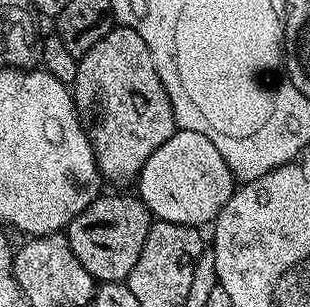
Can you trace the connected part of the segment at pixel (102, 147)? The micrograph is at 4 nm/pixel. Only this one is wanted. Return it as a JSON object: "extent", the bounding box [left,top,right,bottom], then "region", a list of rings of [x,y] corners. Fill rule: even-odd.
{"extent":[73,25,177,188],"region":[[[116,25],[79,59],[73,97],[102,181],[112,182],[115,188],[122,187],[122,182],[134,183],[145,160],[159,153],[161,144],[172,138],[177,129],[153,56],[149,56],[145,40],[128,26]]]}

